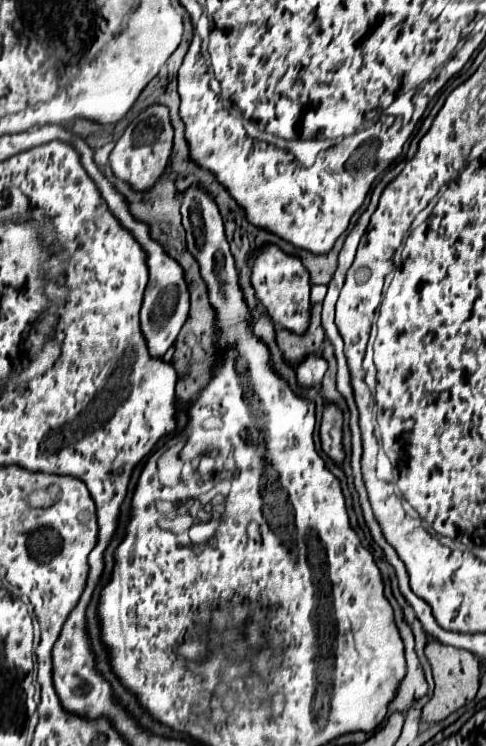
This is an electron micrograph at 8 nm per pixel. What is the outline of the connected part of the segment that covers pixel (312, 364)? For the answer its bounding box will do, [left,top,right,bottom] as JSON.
[296,354,328,387]

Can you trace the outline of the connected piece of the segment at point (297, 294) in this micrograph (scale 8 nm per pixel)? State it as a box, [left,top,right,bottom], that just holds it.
[252,248,310,334]

